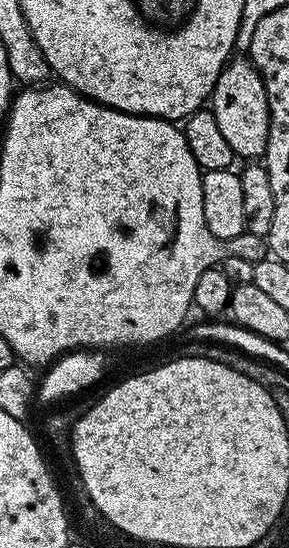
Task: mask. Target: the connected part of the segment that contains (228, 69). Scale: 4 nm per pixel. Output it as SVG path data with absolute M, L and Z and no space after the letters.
M236 56L225 62L212 89L210 109L214 120L218 120L222 137L230 143L232 153L237 159L260 160L265 157L270 125L268 93L262 76L247 57Z

